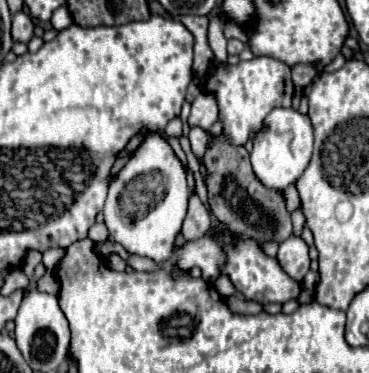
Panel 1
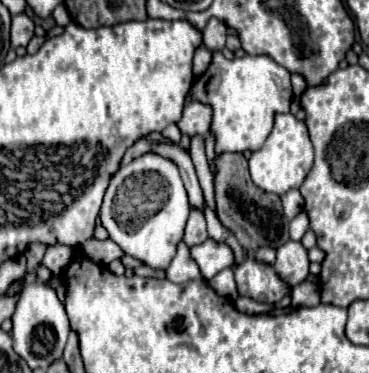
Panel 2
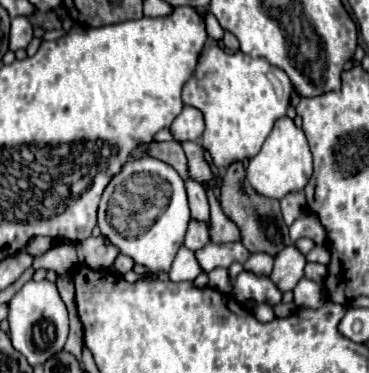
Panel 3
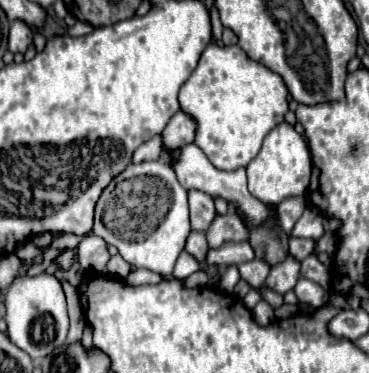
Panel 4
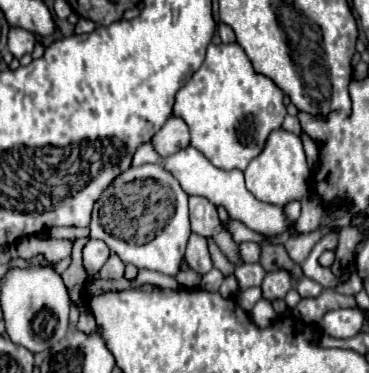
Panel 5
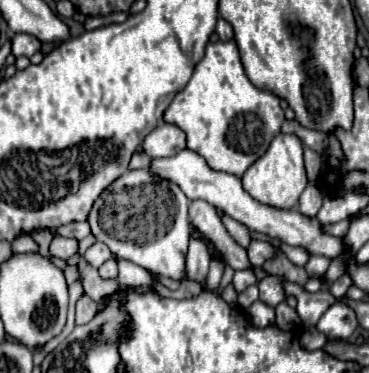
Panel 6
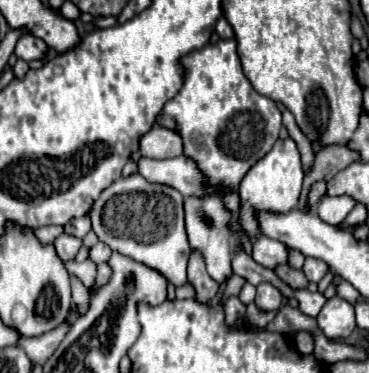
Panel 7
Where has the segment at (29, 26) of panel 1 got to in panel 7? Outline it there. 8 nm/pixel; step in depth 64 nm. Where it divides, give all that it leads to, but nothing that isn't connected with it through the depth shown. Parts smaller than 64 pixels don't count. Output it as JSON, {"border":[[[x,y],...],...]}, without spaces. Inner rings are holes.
{"border":[[[24,34],[18,44],[16,44],[16,50],[14,54],[26,62],[32,62],[32,60],[44,60],[46,58],[46,52],[48,52],[48,44],[40,38],[36,38],[34,34]]]}

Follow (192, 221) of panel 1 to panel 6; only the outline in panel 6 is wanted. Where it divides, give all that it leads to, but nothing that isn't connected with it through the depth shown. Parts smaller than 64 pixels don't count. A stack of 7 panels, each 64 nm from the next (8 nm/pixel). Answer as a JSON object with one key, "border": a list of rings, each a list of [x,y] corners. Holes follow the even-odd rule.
{"border":[[[192,238],[190,248],[188,248],[188,256],[186,256],[186,274],[190,280],[196,280],[202,288],[206,284],[208,264],[210,264],[210,256],[208,256],[206,244],[202,240]]]}

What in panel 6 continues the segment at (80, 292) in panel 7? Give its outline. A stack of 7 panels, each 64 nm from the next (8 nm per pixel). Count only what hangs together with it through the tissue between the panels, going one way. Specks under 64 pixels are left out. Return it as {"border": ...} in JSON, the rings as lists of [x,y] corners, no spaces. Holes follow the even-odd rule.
{"border":[[[82,294],[78,298],[78,302],[76,302],[76,322],[78,324],[86,324],[88,320],[92,320],[92,316],[96,314],[96,310],[98,310],[96,302],[88,294]]]}

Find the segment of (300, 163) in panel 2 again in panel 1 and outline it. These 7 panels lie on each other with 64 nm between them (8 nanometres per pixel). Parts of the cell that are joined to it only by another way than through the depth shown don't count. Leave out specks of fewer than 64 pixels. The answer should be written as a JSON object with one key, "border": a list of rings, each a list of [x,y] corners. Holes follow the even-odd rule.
{"border":[[[274,108],[266,118],[266,130],[258,132],[250,154],[256,178],[272,190],[284,190],[296,184],[312,158],[312,124],[308,116],[292,108]]]}

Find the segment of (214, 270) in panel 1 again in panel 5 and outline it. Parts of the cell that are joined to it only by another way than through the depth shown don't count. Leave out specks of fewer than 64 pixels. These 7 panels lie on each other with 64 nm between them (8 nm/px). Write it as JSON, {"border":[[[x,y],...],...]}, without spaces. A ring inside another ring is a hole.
{"border":[[[242,242],[240,254],[244,262],[260,262],[260,244],[256,242]]]}

